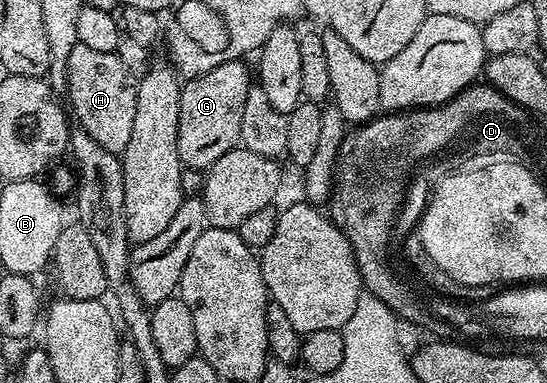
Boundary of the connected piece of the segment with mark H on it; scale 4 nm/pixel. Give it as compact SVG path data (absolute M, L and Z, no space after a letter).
M78 42L76 49L72 49L72 54L68 56L68 73L66 74L66 89L64 92L65 98L70 98L70 107L69 110L72 112L74 110L74 115L78 118L76 121L77 126L85 130L89 137L92 137L93 141L96 141L97 145L103 146L108 153L112 153L116 156L121 156L122 152L126 150L128 145L128 137L132 137L132 120L136 118L136 83L132 78L130 80L130 71L125 67L124 64L118 60L119 56L115 52L109 51L108 53L99 53L96 49L88 49L88 45Z

